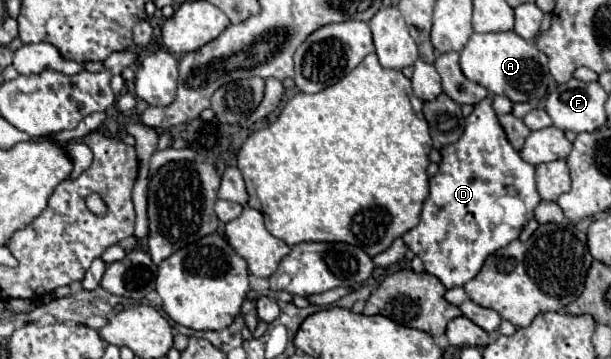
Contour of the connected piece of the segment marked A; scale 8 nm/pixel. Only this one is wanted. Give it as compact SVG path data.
M514 31L474 33L460 51L460 67L470 81L486 87L492 95L506 95L512 103L538 105L546 97L550 81L546 55L532 41L522 39Z

